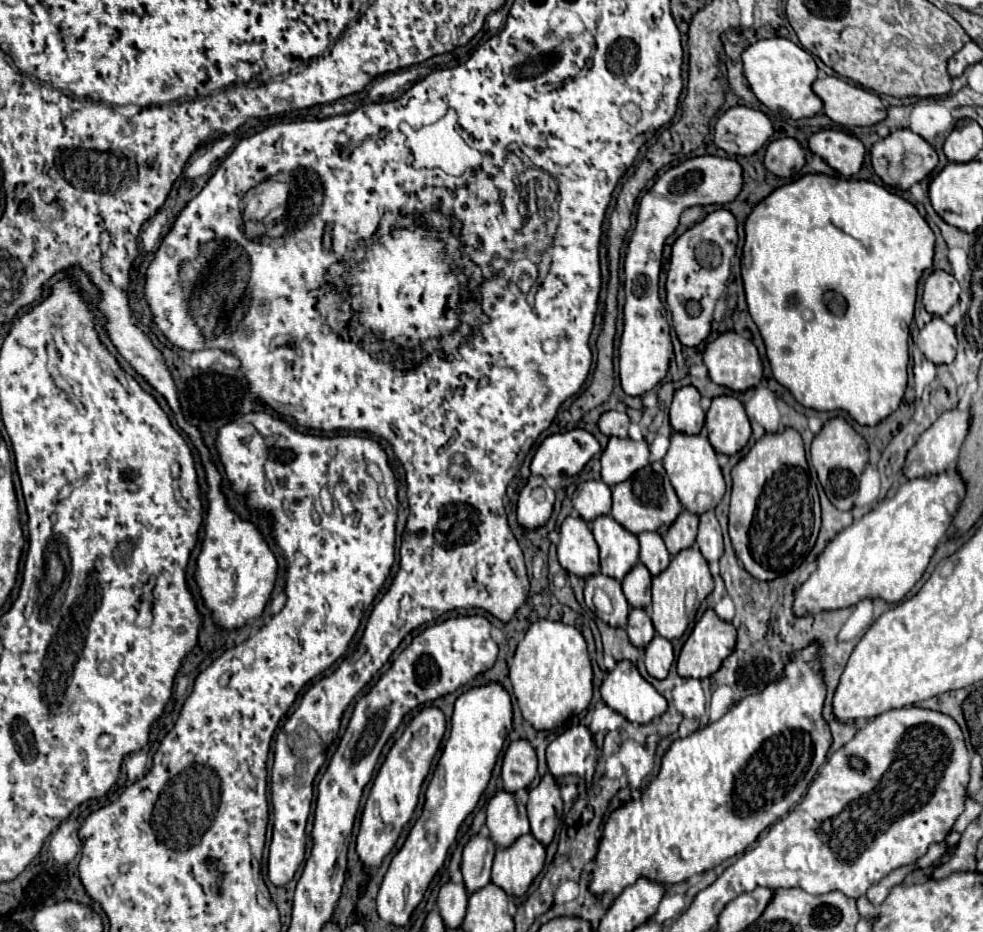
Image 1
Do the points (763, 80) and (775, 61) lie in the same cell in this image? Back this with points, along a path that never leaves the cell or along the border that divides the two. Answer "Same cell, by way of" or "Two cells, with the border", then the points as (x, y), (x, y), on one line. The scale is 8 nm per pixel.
Same cell, by way of (766, 68)

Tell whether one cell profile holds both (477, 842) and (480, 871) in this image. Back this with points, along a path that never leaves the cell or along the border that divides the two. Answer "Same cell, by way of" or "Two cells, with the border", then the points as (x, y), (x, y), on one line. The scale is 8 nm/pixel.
Same cell, by way of (478, 857)

